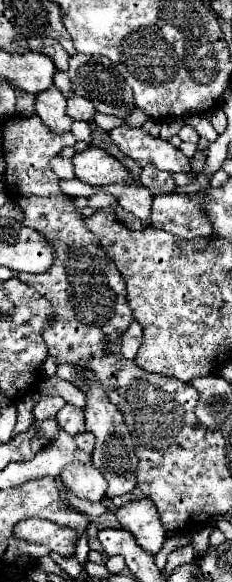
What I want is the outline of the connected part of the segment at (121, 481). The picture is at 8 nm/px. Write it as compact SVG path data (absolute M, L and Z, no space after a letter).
M83 371L83 373L85 373L85 379L89 381L87 405L85 405L85 423L87 423L87 431L91 431L97 437L97 443L93 449L93 467L99 469L99 473L109 483L107 497L129 493L137 483L137 477L135 477L137 457L135 457L135 447L131 443L129 429L123 423L123 415L119 413L119 409L103 393L103 387L91 377L91 373L87 373L87 371Z

